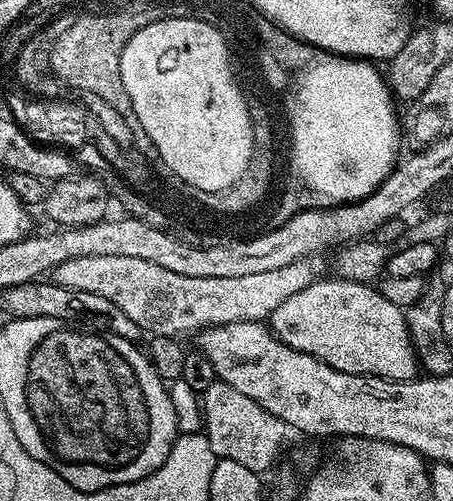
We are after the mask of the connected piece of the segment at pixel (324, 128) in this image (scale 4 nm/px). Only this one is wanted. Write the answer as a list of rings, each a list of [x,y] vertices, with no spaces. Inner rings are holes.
[[[328,52],[327,64],[321,64],[321,68],[313,72],[305,72],[305,84],[301,84],[295,120],[297,136],[289,136],[291,146],[251,146],[247,168],[235,183],[223,191],[205,191],[195,187],[193,196],[185,196],[185,192],[181,192],[183,180],[166,166],[161,157],[154,157],[157,172],[161,172],[161,176],[169,176],[169,204],[157,204],[157,200],[149,200],[149,196],[136,194],[137,219],[199,247],[209,242],[225,242],[227,229],[229,238],[235,238],[245,232],[249,234],[251,230],[273,228],[299,208],[333,208],[371,195],[389,177],[399,160],[399,126],[393,108],[395,102],[386,79],[374,68],[368,61]],[[200,191],[205,200],[209,200],[209,196],[217,196],[221,204],[201,204],[201,200],[197,200],[197,192]]]

